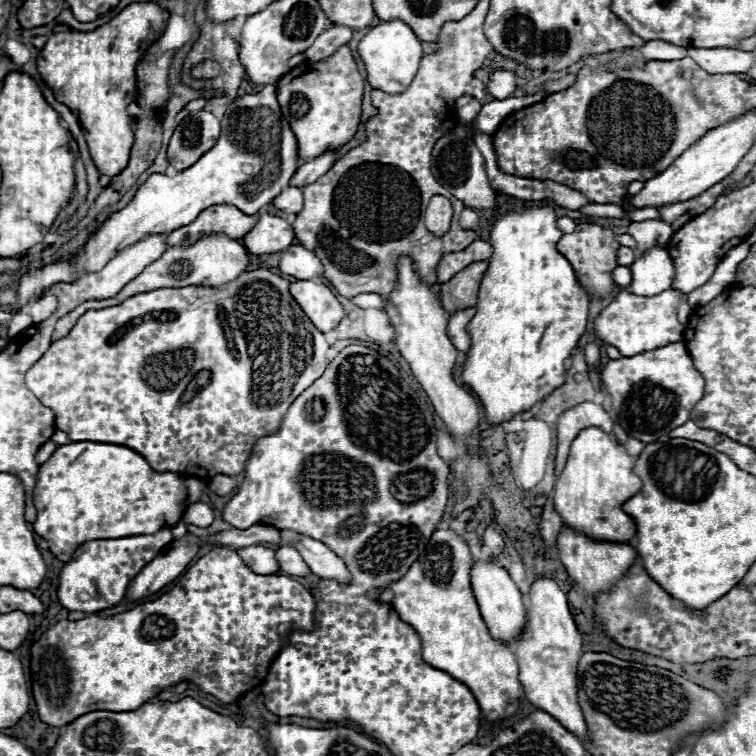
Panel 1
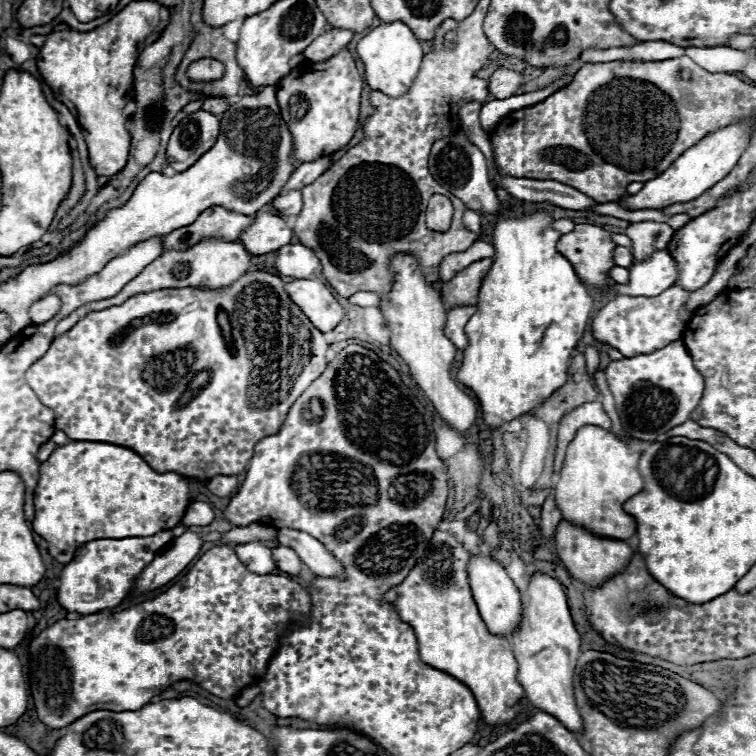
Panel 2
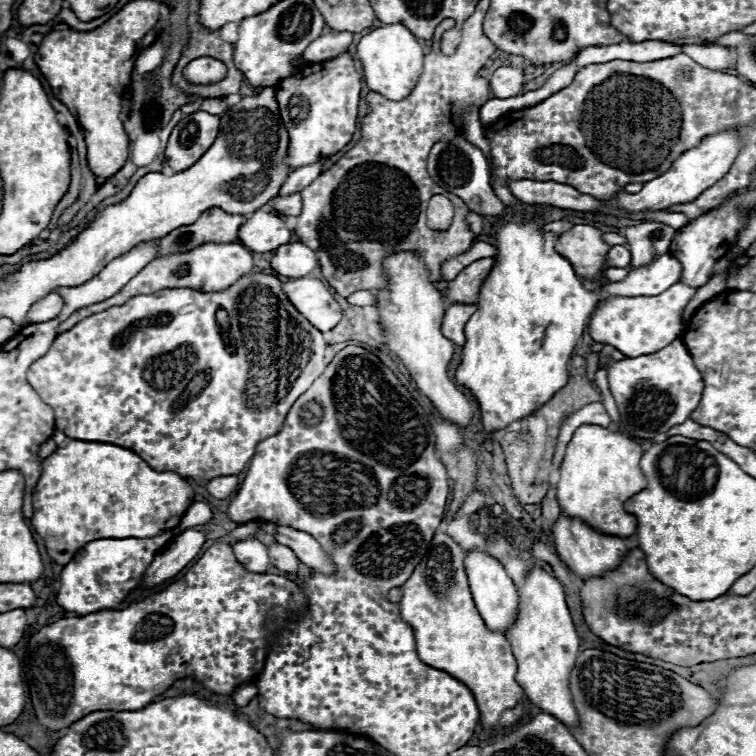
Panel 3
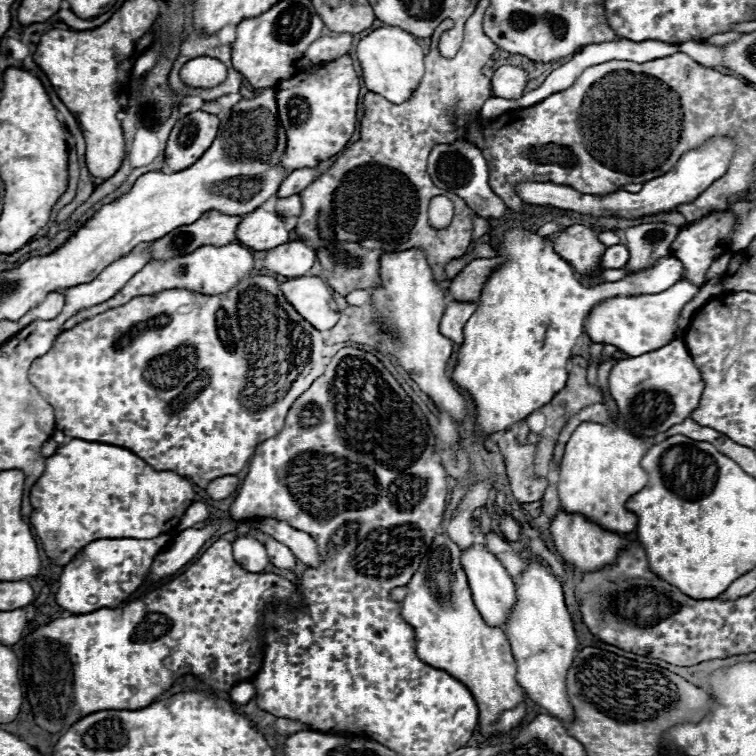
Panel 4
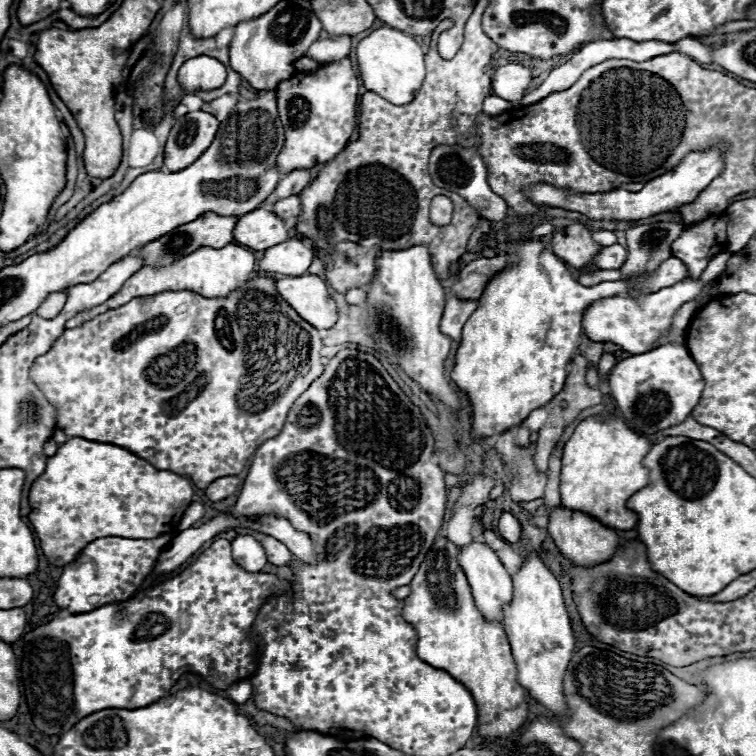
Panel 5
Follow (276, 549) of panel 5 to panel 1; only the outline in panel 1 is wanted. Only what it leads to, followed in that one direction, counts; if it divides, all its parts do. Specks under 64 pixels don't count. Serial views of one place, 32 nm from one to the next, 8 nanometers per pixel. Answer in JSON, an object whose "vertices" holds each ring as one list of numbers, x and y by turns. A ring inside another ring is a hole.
{"vertices":[[280,546,276,550,276,560,280,564,280,570,290,574,290,576,304,576,304,574,310,572,306,562,302,560,302,556,290,546]]}

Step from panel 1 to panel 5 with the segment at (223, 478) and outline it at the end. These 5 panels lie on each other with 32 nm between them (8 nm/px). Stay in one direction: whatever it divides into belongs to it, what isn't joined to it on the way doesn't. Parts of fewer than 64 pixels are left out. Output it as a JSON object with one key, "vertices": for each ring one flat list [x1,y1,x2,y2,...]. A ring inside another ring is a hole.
{"vertices":[[238,476,218,478,218,480,214,480,214,482,206,488,206,496,208,496,212,502,220,502,220,500,224,500,224,498,232,496,232,494,236,492,238,484,240,484]]}

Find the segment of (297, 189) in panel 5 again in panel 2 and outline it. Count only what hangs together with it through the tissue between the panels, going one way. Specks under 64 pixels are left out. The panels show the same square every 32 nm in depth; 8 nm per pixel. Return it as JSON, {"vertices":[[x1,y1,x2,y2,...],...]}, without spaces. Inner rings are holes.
{"vertices":[[322,156,322,158,314,160,314,162,308,162,308,164,298,166,298,168,292,172,292,176,288,178,288,182,286,182,286,186,282,188,282,192,288,192,288,188,302,190,304,186,312,184,320,174,324,174,324,172,328,170,330,158,332,158,332,156]]}

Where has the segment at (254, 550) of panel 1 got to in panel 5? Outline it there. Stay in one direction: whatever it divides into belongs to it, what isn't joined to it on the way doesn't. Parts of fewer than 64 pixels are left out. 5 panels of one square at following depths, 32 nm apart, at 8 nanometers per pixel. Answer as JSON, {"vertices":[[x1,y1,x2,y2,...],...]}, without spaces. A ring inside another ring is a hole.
{"vertices":[[238,534,232,542,232,556,234,560,248,572,260,572,260,568,266,564,266,554,260,542,254,536]]}

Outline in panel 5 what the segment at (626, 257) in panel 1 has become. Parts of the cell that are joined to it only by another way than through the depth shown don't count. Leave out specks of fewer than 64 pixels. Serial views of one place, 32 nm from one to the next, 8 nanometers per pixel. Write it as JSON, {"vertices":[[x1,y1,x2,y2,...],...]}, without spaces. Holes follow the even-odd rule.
{"vertices":[[612,244,602,248,596,256,594,256,594,266,600,270,618,270,626,260,626,248,622,248,620,244]]}

